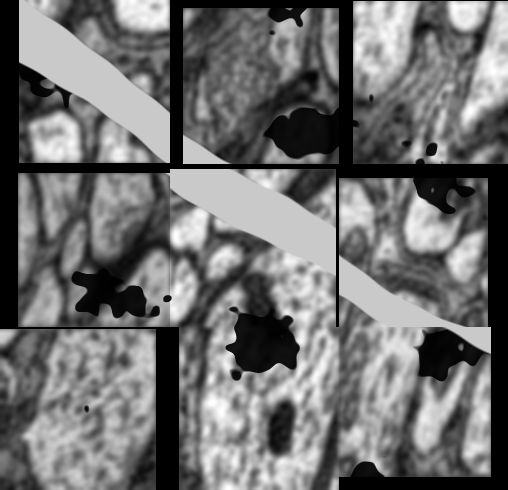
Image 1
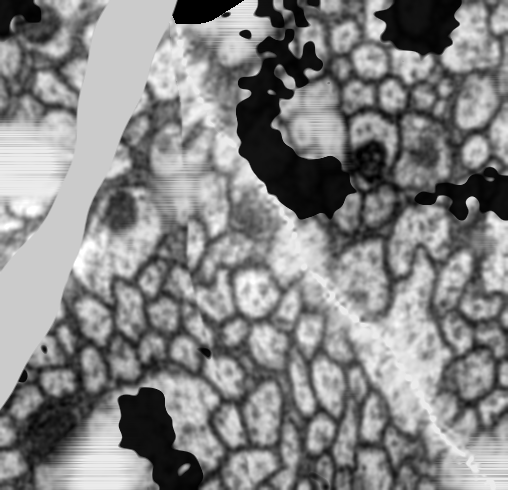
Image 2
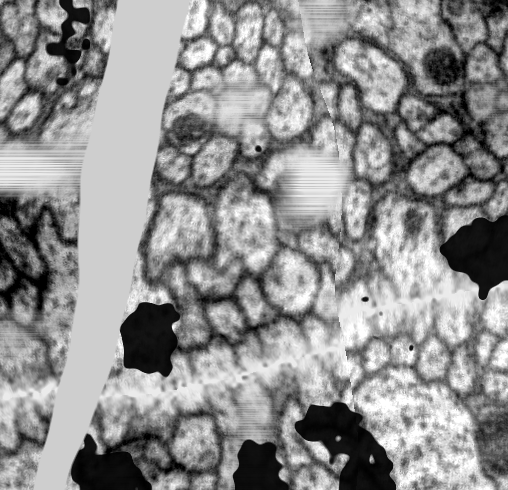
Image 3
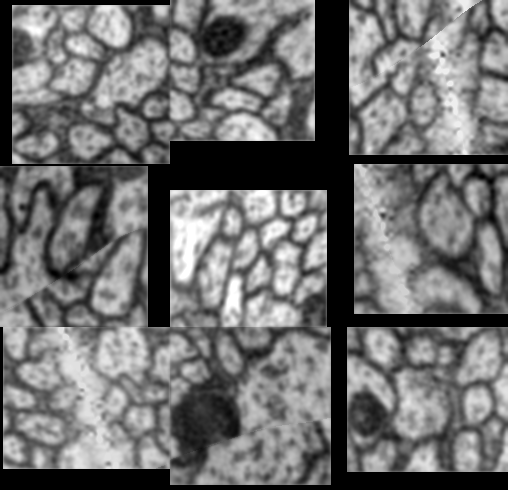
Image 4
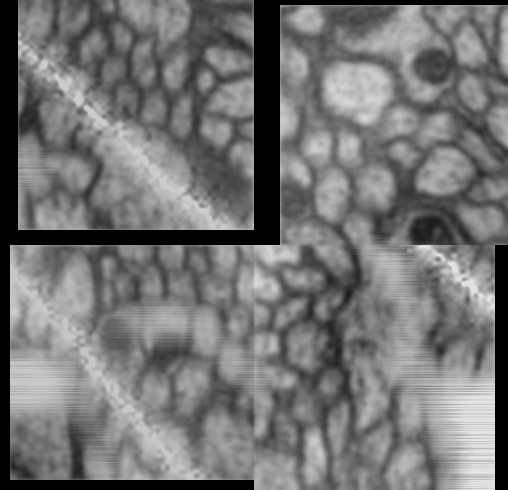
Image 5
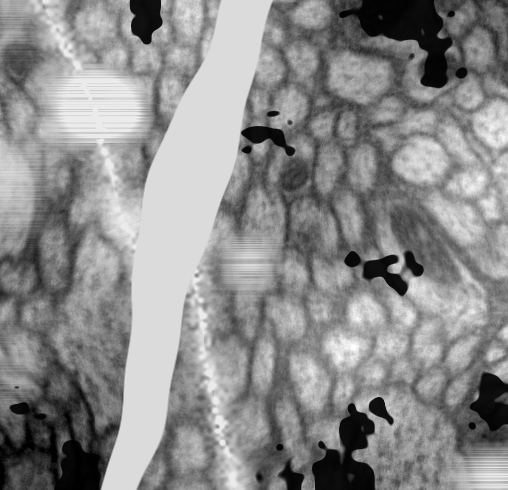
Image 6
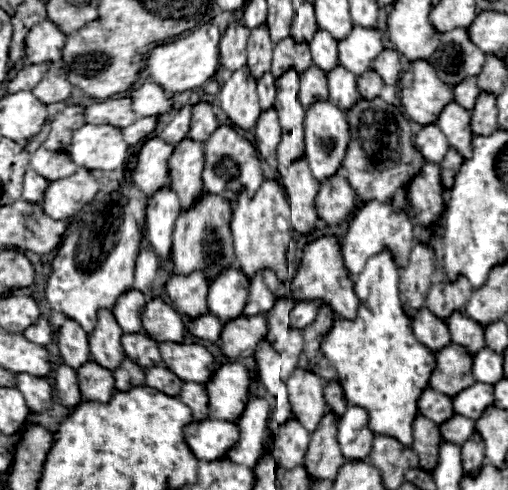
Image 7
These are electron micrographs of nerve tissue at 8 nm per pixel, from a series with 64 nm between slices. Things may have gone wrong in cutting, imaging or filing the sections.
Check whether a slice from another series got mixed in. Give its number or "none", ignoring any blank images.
1

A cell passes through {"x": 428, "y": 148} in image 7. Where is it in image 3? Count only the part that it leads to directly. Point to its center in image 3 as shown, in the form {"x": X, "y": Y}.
{"x": 25, "y": 113}

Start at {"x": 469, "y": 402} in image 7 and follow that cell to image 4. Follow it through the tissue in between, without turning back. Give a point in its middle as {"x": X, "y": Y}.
{"x": 277, "y": 229}

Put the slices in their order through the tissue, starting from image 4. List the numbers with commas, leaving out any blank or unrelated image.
4, 3, 2, 5, 6, 7

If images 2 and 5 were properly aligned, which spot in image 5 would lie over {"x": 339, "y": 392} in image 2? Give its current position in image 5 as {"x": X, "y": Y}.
{"x": 447, "y": 366}

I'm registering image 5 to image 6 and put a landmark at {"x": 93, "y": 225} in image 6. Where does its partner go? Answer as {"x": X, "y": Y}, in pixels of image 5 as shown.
{"x": 128, "y": 452}

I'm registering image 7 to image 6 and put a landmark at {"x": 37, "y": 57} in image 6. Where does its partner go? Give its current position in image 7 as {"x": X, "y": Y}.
{"x": 432, "y": 57}

